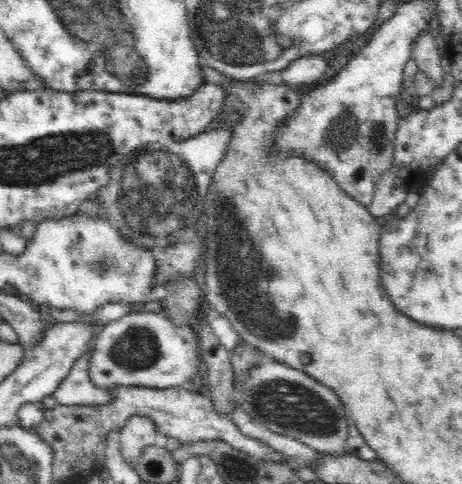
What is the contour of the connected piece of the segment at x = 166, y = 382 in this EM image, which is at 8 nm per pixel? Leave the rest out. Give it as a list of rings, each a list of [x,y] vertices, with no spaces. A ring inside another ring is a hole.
[[[152,312],[130,313],[102,327],[88,361],[89,379],[96,387],[152,387],[155,389],[190,386],[202,361],[198,335],[190,325],[177,326],[166,315]]]

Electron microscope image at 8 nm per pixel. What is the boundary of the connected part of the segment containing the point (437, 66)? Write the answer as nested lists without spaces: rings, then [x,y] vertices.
[[[422,32],[413,48],[413,58],[416,61],[418,70],[422,71],[434,84],[435,88],[442,85],[443,68],[441,57],[445,50],[438,49],[436,40],[430,32]]]

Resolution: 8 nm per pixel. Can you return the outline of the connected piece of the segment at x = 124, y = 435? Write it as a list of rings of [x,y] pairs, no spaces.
[[[134,413],[119,430],[119,436],[122,457],[126,464],[132,465],[145,449],[156,444],[157,424],[154,424],[150,416]]]

